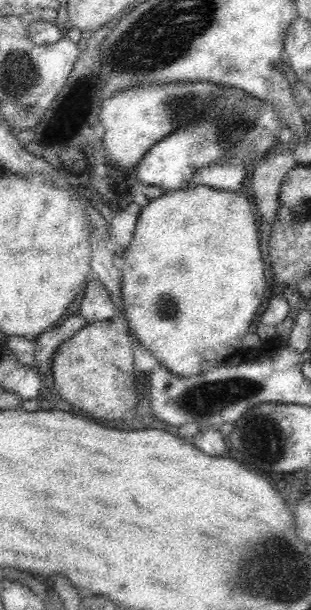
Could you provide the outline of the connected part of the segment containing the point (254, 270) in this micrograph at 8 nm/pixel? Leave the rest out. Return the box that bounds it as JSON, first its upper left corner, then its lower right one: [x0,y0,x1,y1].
[121,185,267,377]

